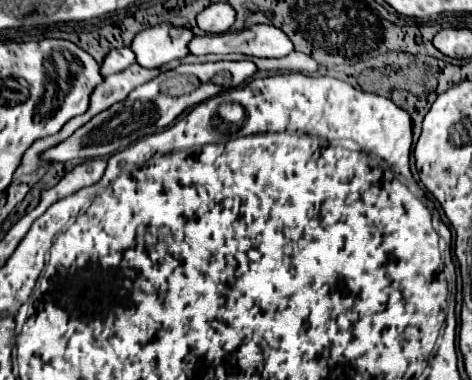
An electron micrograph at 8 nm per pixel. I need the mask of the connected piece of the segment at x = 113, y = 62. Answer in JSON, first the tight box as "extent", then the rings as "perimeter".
{"extent":[100,47,134,77],"perimeter":[[[122,47],[122,49],[112,49],[104,61],[100,63],[100,75],[102,77],[108,77],[112,73],[120,73],[124,71],[126,67],[130,67],[134,63],[134,53],[128,49],[128,47]]]}

